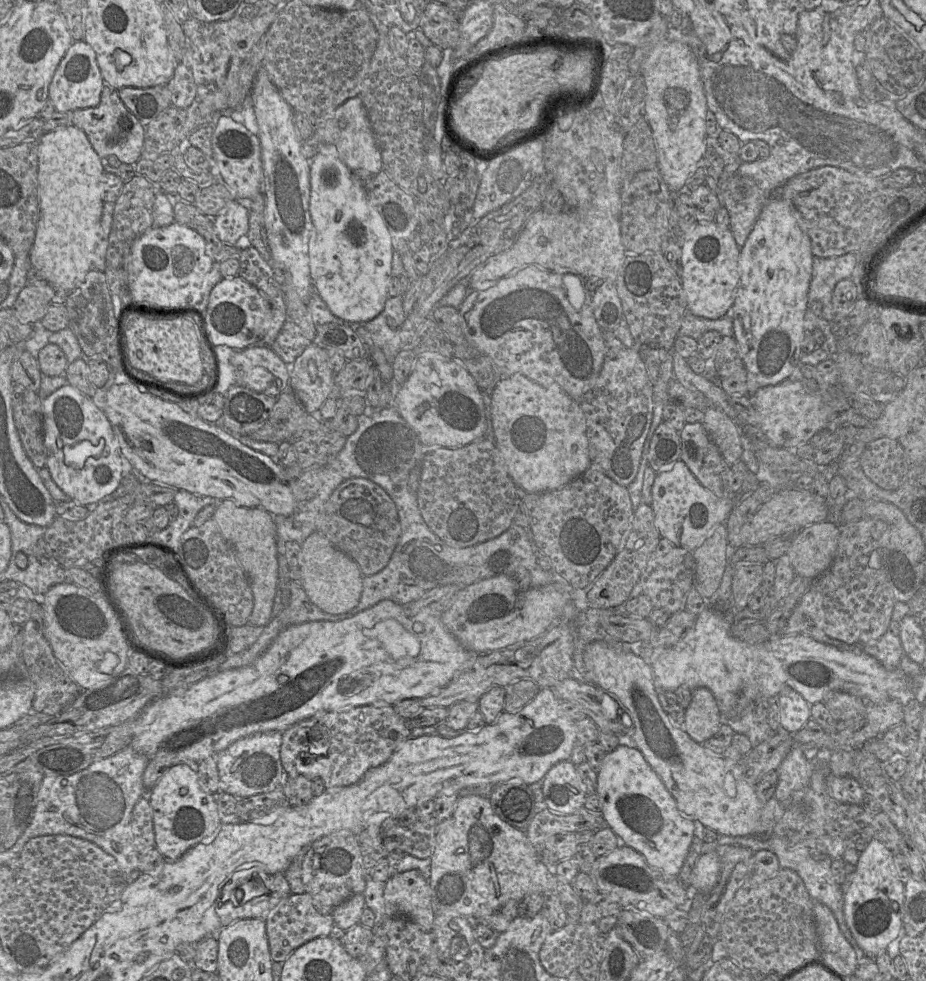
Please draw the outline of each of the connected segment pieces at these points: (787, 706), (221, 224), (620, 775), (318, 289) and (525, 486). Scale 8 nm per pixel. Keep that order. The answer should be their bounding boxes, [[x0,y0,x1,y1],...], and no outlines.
[[778,687,811,734],[213,199,249,245],[596,744,695,878],[309,144,394,324],[491,373,590,493]]

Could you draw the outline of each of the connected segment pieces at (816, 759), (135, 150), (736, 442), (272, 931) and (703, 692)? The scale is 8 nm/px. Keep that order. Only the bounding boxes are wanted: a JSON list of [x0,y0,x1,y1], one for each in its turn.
[[717,743,902,959],[72,82,145,165],[702,405,742,466],[264,893,335,963],[685,687,722,744]]

